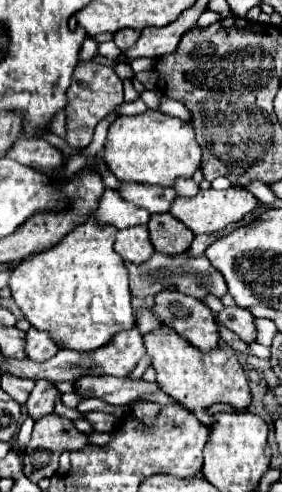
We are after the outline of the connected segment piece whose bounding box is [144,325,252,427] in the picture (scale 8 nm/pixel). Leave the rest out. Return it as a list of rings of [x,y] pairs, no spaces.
[[[162,325],[162,329],[144,335],[144,345],[146,353],[152,357],[152,367],[158,373],[156,381],[160,383],[160,389],[178,403],[182,403],[184,409],[200,419],[200,423],[208,427],[214,423],[214,413],[208,413],[208,409],[216,403],[226,403],[238,413],[246,411],[252,405],[252,391],[248,387],[246,373],[230,347],[226,347],[226,351],[212,349],[210,353],[202,353],[188,341],[184,341],[168,325]]]

